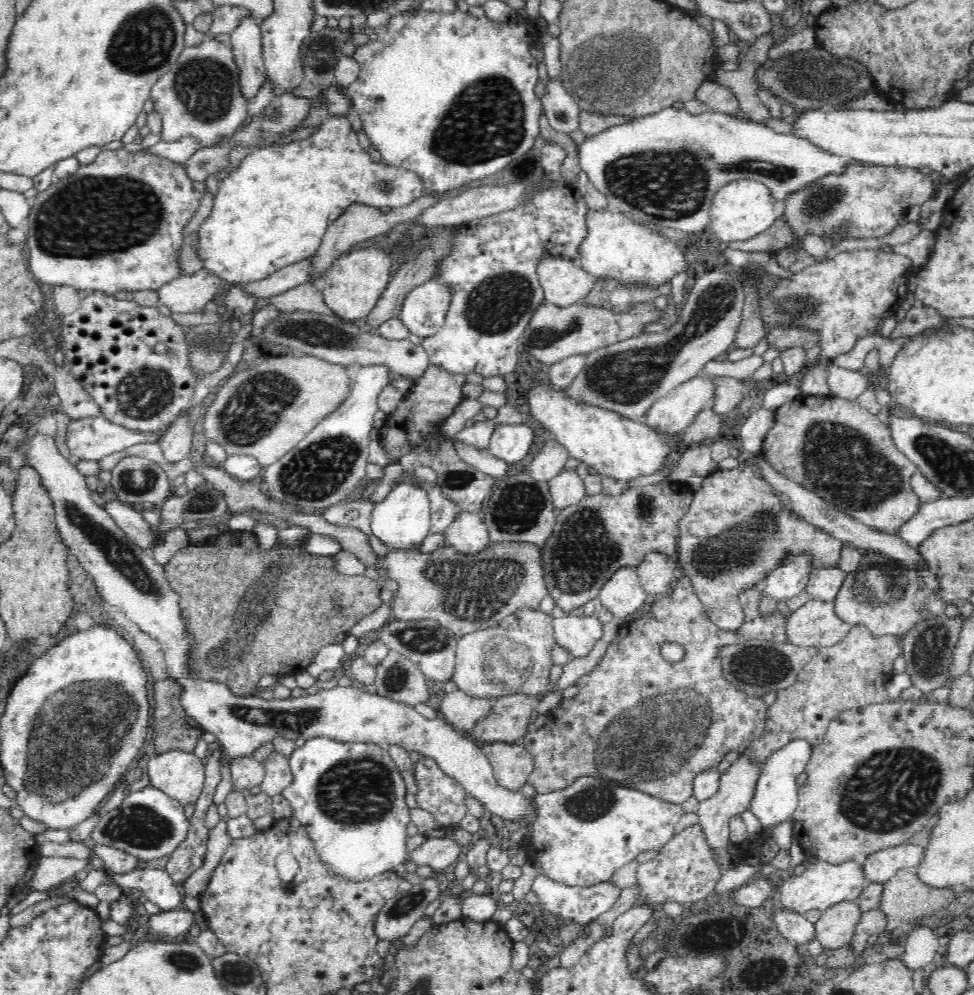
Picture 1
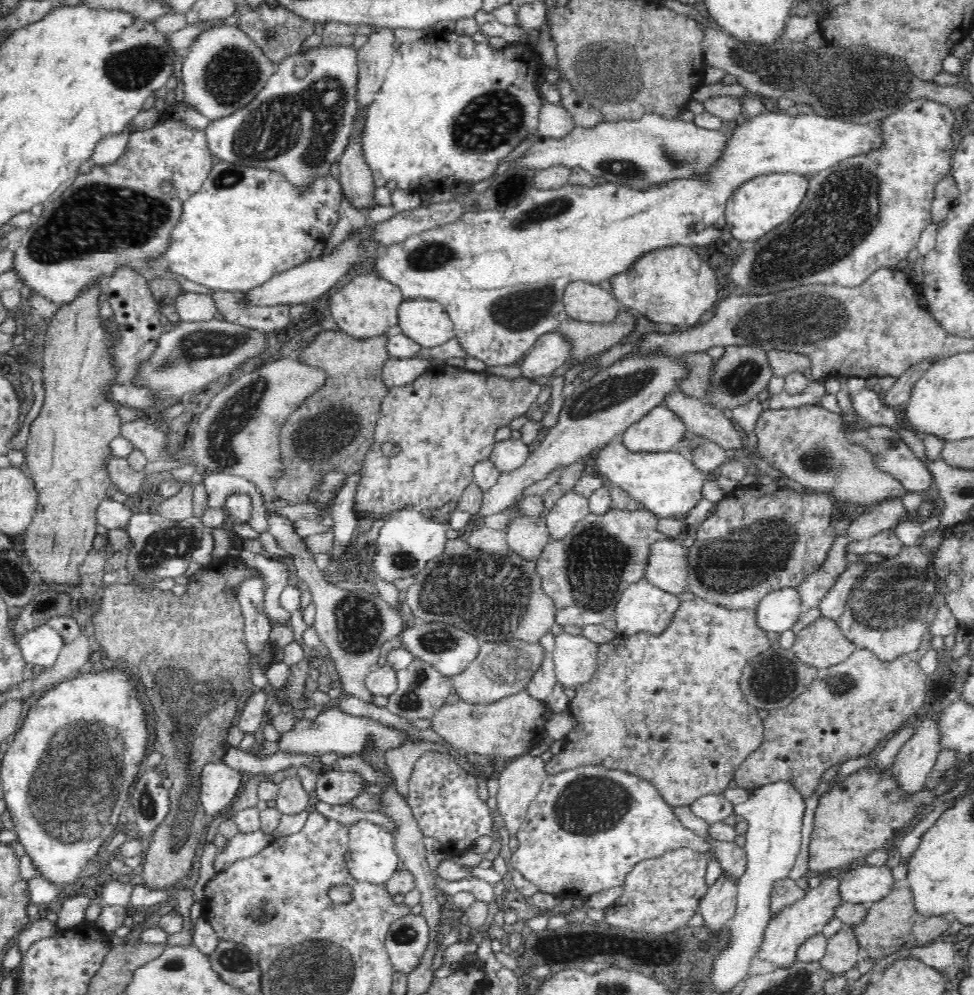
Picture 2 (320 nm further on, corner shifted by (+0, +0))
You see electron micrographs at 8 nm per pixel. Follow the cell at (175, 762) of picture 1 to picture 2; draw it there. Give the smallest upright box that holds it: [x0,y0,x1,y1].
[197,761,242,818]

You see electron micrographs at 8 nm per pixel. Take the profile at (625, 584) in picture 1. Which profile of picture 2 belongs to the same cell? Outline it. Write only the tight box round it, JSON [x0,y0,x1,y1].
[614,579,680,636]

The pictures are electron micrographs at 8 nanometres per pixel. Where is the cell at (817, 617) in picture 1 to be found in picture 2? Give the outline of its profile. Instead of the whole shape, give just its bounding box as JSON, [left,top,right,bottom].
[792,615,857,669]

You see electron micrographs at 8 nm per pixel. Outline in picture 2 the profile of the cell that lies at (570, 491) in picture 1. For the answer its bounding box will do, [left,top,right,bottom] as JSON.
[546,490,589,538]

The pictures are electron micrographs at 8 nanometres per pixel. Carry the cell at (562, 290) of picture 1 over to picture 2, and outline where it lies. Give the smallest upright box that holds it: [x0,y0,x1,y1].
[561,279,622,322]

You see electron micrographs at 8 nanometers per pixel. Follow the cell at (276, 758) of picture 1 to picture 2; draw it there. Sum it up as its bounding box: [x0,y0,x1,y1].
[275,777,313,814]

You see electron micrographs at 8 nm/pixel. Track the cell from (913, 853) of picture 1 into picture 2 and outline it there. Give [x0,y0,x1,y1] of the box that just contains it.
[840,861,896,904]

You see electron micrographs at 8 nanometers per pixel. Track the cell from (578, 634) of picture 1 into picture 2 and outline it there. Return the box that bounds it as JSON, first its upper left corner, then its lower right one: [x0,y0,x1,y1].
[551,632,599,688]

